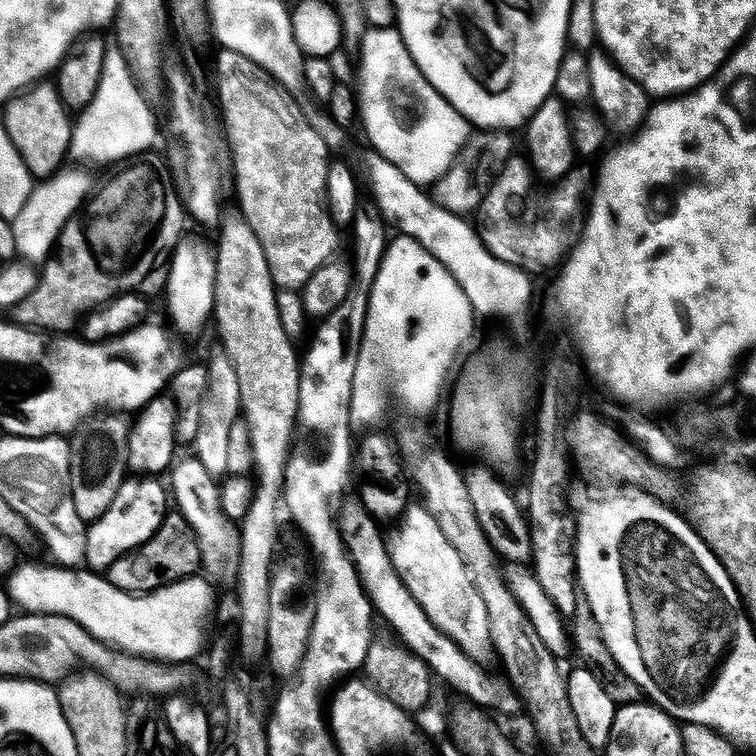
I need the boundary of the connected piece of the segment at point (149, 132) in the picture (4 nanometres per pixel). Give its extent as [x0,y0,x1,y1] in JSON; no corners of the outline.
[70,46,156,165]

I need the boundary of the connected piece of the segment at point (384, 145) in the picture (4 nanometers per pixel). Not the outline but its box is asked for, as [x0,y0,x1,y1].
[358,28,473,186]

